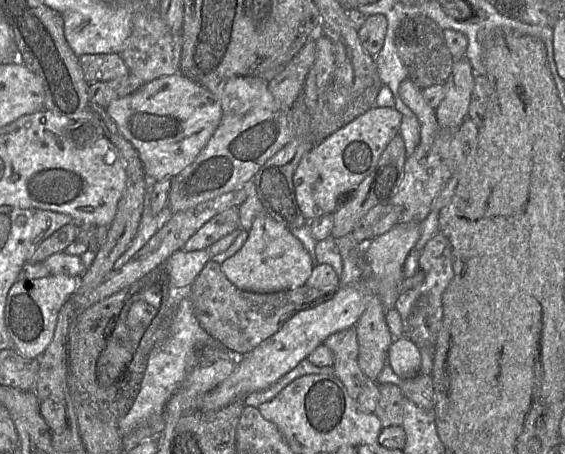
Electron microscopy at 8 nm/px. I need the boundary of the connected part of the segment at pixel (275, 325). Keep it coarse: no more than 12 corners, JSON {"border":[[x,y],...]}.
{"border":[[210,260],[188,289],[201,327],[235,356],[337,289],[247,292]]}

